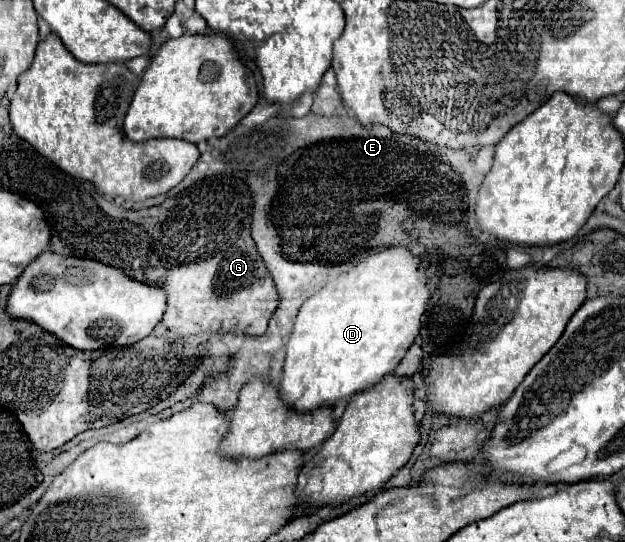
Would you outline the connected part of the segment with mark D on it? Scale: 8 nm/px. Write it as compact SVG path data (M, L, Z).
M391 246L391 248L385 248L381 252L375 252L367 258L363 258L357 266L353 266L349 272L341 274L339 278L331 280L329 284L325 284L317 294L313 294L309 300L305 300L305 304L301 306L299 310L299 316L297 316L297 322L295 322L295 328L293 328L293 336L289 338L287 342L287 358L285 358L285 366L283 366L283 376L281 376L281 382L279 382L279 390L281 390L281 396L285 402L289 402L291 408L295 408L297 412L309 412L309 410L315 410L323 404L335 404L337 400L341 398L351 398L357 390L361 388L367 388L371 384L377 384L377 380L381 380L385 374L393 372L397 368L397 364L401 362L401 358L405 356L405 352L409 350L409 346L415 342L415 338L419 336L419 330L421 330L421 316L427 308L427 302L431 298L431 292L427 288L427 276L425 272L421 270L421 258L411 254L409 248L405 246Z

